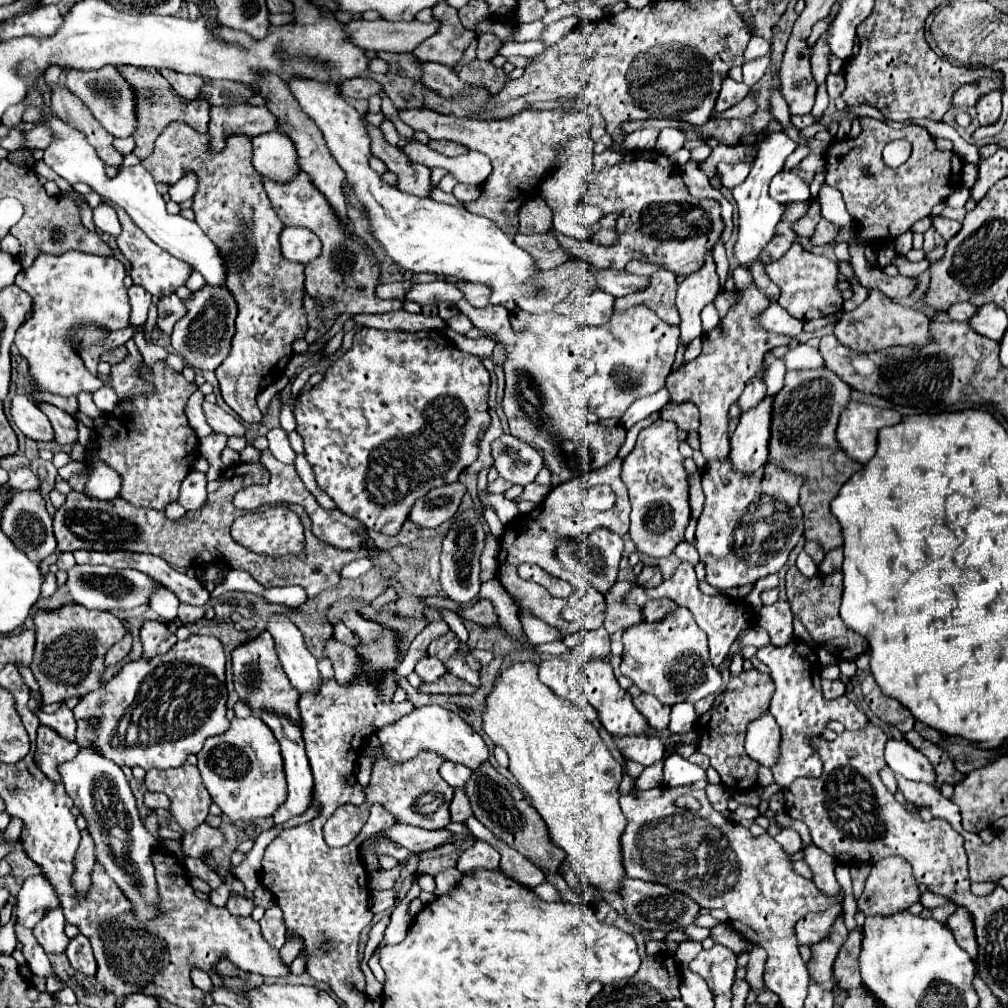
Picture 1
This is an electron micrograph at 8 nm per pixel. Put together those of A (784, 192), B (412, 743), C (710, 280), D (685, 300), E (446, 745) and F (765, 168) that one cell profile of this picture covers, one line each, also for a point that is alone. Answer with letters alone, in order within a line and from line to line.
A
B E
C D
F

